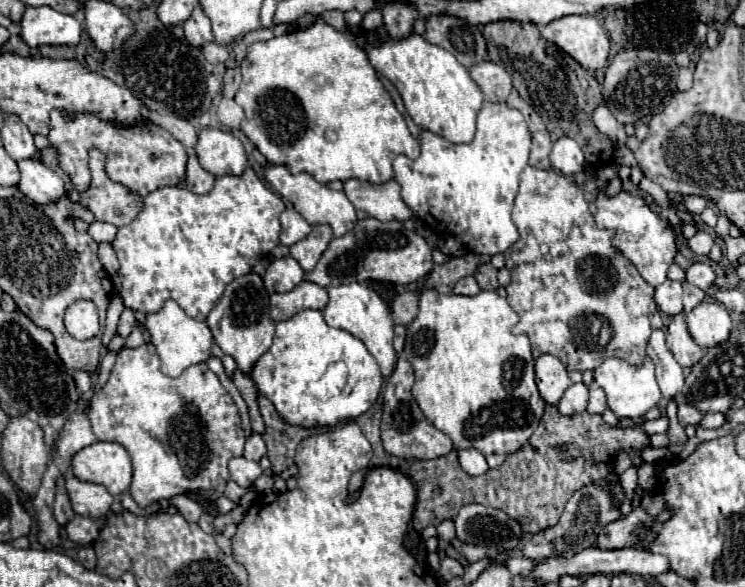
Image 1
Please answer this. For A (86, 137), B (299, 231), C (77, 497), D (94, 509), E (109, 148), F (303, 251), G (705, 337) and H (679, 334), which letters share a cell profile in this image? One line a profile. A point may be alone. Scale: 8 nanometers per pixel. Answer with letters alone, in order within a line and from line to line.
A E
B
C D
F
G
H

